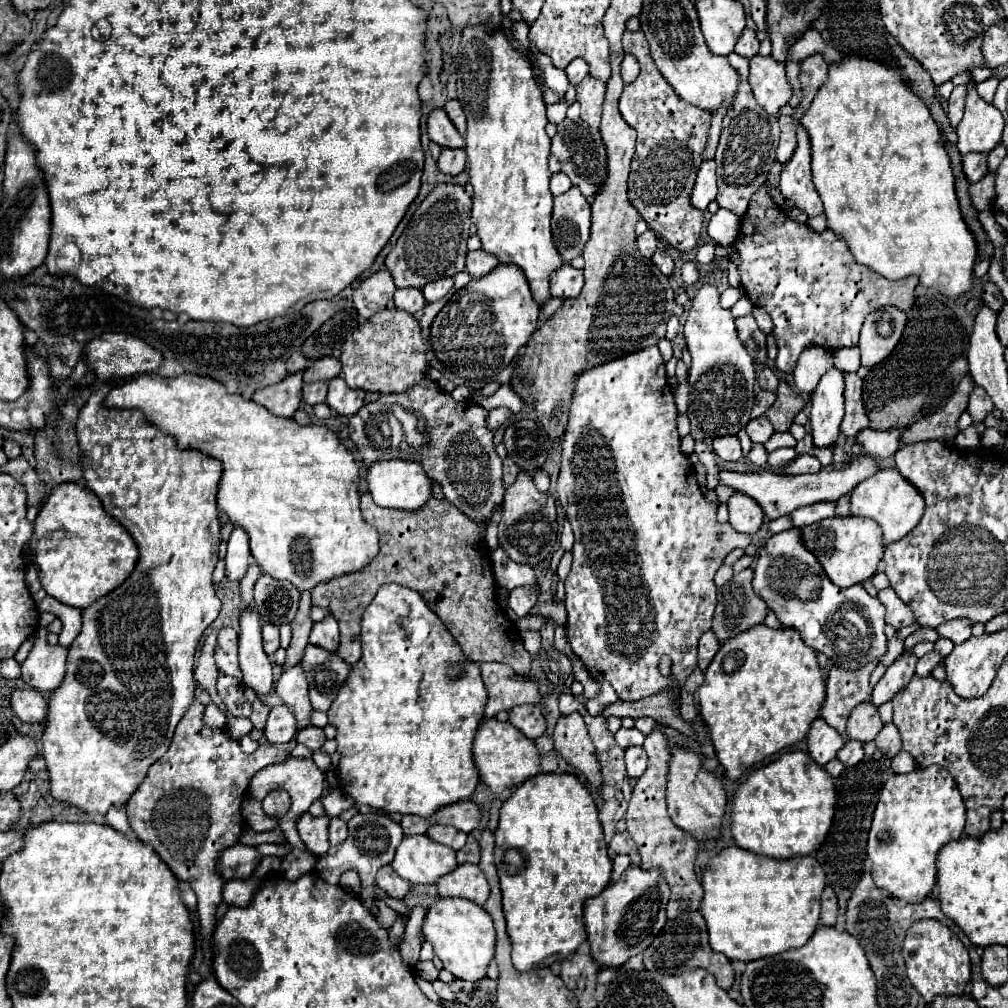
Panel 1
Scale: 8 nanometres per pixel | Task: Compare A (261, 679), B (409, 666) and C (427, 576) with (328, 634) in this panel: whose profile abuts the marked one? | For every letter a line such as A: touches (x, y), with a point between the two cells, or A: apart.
A: apart
B: apart
C: touches (338, 630)

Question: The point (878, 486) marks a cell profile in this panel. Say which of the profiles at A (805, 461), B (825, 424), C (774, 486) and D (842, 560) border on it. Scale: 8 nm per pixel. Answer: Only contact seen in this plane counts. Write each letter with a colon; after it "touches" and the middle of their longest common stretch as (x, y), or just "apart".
A: apart
B: apart
C: touches (865, 478)
D: touches (875, 522)

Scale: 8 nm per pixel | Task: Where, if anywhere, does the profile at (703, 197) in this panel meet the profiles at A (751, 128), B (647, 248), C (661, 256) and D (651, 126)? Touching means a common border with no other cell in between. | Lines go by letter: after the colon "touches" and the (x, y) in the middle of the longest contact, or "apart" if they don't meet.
A: touches (716, 178)
B: apart
C: apart
D: touches (691, 190)

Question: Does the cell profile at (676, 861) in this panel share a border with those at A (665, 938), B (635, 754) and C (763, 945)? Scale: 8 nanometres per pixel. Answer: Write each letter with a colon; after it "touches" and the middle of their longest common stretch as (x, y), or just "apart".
A: touches (683, 913)
B: touches (647, 761)
C: touches (702, 891)

